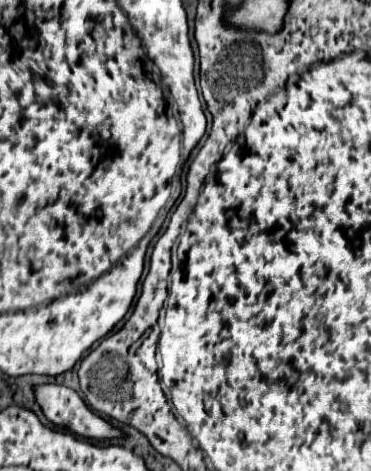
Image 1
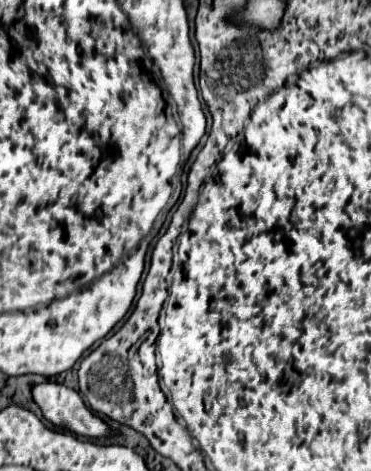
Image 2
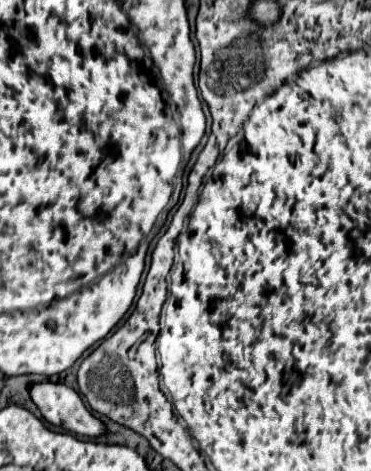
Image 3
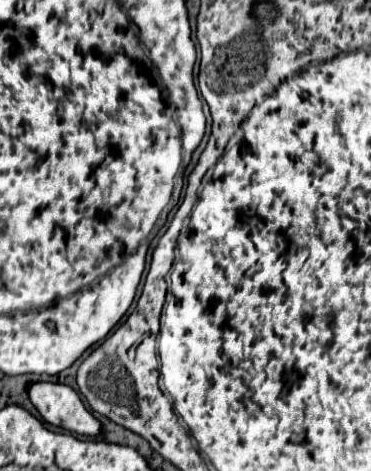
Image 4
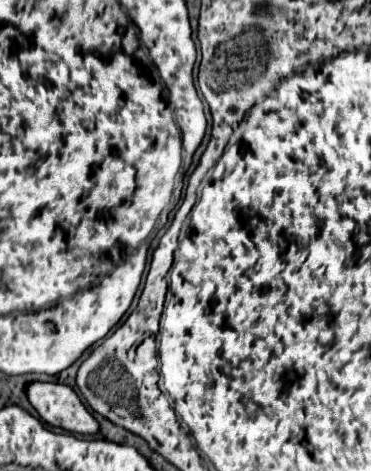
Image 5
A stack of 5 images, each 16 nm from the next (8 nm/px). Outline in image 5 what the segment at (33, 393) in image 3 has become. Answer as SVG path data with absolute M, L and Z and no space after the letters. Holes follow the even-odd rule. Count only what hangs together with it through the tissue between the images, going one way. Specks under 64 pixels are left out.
M32 382L26 394L34 410L50 426L78 434L94 434L98 430L98 422L70 386L58 382Z

